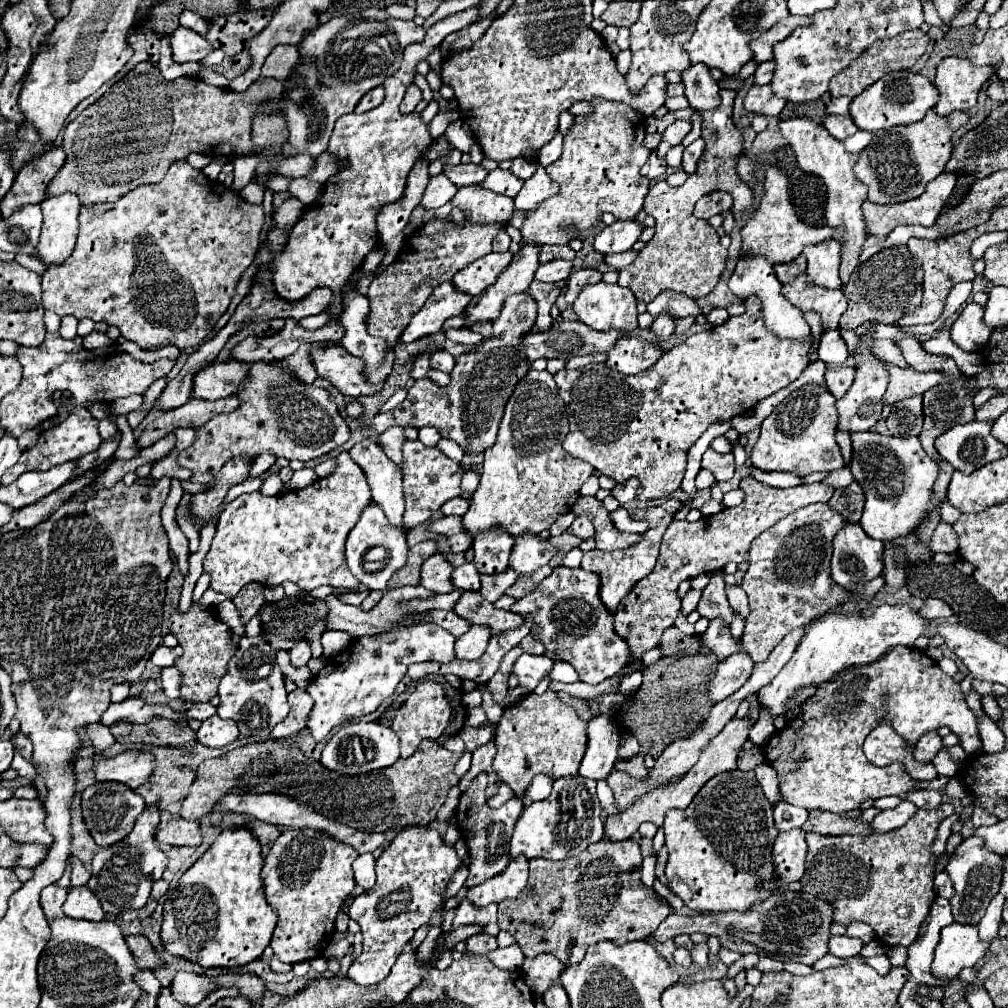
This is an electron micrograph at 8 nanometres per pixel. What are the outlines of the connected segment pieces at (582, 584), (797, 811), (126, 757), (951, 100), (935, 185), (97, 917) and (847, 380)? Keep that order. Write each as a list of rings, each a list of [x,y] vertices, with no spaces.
[[[556,567],[550,577],[542,579],[540,585],[532,593],[528,593],[524,599],[516,601],[510,611],[520,613],[520,615],[530,613],[534,617],[534,629],[532,629],[534,635],[540,629],[542,631],[546,629],[546,631],[554,633],[556,635],[556,655],[550,655],[550,653],[546,653],[546,655],[552,657],[552,661],[566,661],[566,663],[570,663],[584,683],[598,685],[598,683],[606,681],[608,677],[616,675],[630,661],[632,653],[630,653],[626,641],[622,637],[618,637],[616,631],[612,629],[614,615],[606,609],[606,605],[600,599],[600,577],[596,573],[590,573],[590,571],[584,571],[584,569]]]
[[[780,801],[774,805],[774,821],[780,831],[800,827],[806,821],[806,809],[788,805],[786,801]]]
[[[124,751],[112,759],[94,765],[96,781],[118,781],[130,789],[138,789],[150,781],[156,767],[156,757],[150,751]]]
[[[944,57],[936,67],[934,85],[940,91],[940,101],[934,107],[936,113],[946,117],[956,109],[968,111],[974,107],[978,91],[992,75],[992,65],[974,67],[962,57]]]
[[[942,173],[938,175],[932,183],[926,185],[926,191],[916,197],[916,199],[910,199],[910,201],[904,201],[904,203],[896,203],[896,205],[876,205],[876,203],[870,203],[870,201],[864,201],[862,203],[862,211],[864,211],[864,223],[866,223],[866,235],[868,237],[886,237],[894,227],[898,225],[914,225],[914,223],[920,223],[924,227],[932,227],[938,213],[942,211],[948,195],[952,193],[956,185],[956,173]]]
[[[76,887],[68,891],[64,903],[64,915],[72,919],[88,919],[88,921],[102,921],[104,911],[98,897],[88,887]]]
[[[830,367],[826,369],[826,383],[828,391],[840,399],[852,385],[854,381],[854,369],[852,367]]]

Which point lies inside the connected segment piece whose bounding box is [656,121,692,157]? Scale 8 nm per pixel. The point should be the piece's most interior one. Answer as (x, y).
(678, 130)

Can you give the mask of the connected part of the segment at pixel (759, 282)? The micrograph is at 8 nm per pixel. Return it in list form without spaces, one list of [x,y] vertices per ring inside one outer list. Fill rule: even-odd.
[[[744,257],[740,263],[738,263],[740,269],[734,269],[734,275],[730,277],[728,281],[728,287],[730,291],[736,295],[736,297],[758,297],[762,301],[762,319],[764,319],[764,327],[776,335],[778,339],[790,339],[790,341],[796,341],[796,343],[804,343],[804,341],[810,341],[812,339],[812,331],[810,331],[810,325],[806,323],[806,319],[802,317],[802,311],[798,307],[794,307],[790,301],[784,299],[784,295],[780,293],[782,285],[780,281],[776,279],[774,275],[774,267],[768,265],[768,261],[764,261],[762,257]]]

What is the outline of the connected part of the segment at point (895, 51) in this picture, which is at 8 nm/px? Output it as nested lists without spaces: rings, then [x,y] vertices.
[[[920,29],[904,31],[904,33],[900,33],[900,35],[896,35],[896,37],[890,37],[890,39],[874,41],[858,59],[854,59],[846,69],[842,69],[838,75],[834,75],[834,77],[830,79],[828,93],[830,93],[832,97],[842,97],[842,95],[856,97],[856,95],[860,95],[866,87],[870,87],[874,81],[878,81],[880,77],[884,77],[886,73],[910,69],[910,67],[924,55],[928,43],[930,43],[928,33],[924,33],[924,31],[920,31]]]

